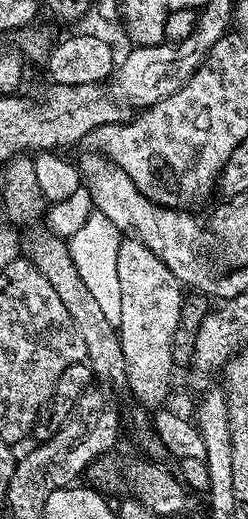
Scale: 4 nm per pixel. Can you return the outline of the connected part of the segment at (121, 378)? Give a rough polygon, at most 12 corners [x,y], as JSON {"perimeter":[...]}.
{"perimeter":[[25,241],[84,341],[97,379],[127,378],[119,331],[82,282],[67,241]]}

